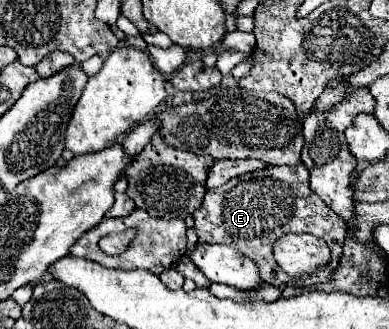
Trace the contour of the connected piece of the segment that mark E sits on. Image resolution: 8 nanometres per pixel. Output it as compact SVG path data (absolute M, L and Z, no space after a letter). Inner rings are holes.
M304 164L296 166L268 166L264 170L248 172L228 180L218 188L210 188L204 196L202 206L192 214L194 230L198 234L198 244L228 244L234 246L244 256L256 260L260 264L262 278L274 286L312 286L328 282L342 256L342 244L346 240L346 222L334 214L322 198L314 196L308 190L308 170ZM288 232L310 232L314 236L322 236L330 250L332 260L324 270L312 276L299 279L286 276L282 268L278 268L272 246L274 242Z

